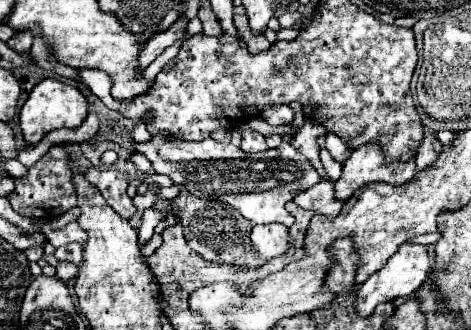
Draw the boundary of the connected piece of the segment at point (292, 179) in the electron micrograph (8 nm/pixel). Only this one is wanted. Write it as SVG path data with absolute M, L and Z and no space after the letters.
M158 134L146 144L136 144L136 150L152 162L156 174L170 176L172 182L178 182L198 198L230 204L252 224L260 224L260 220L278 220L290 228L294 222L284 210L286 188L302 188L320 180L312 164L298 150L294 152L288 142L260 154L248 154L234 144L220 144L212 138L186 142L170 134Z

